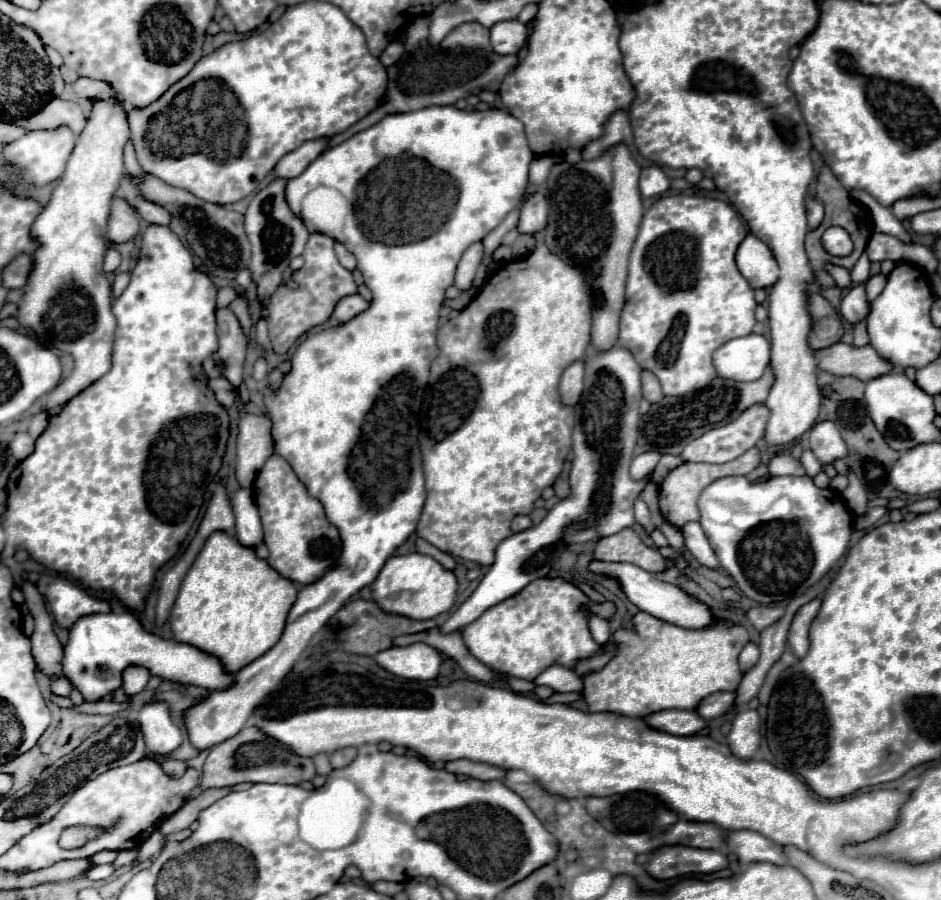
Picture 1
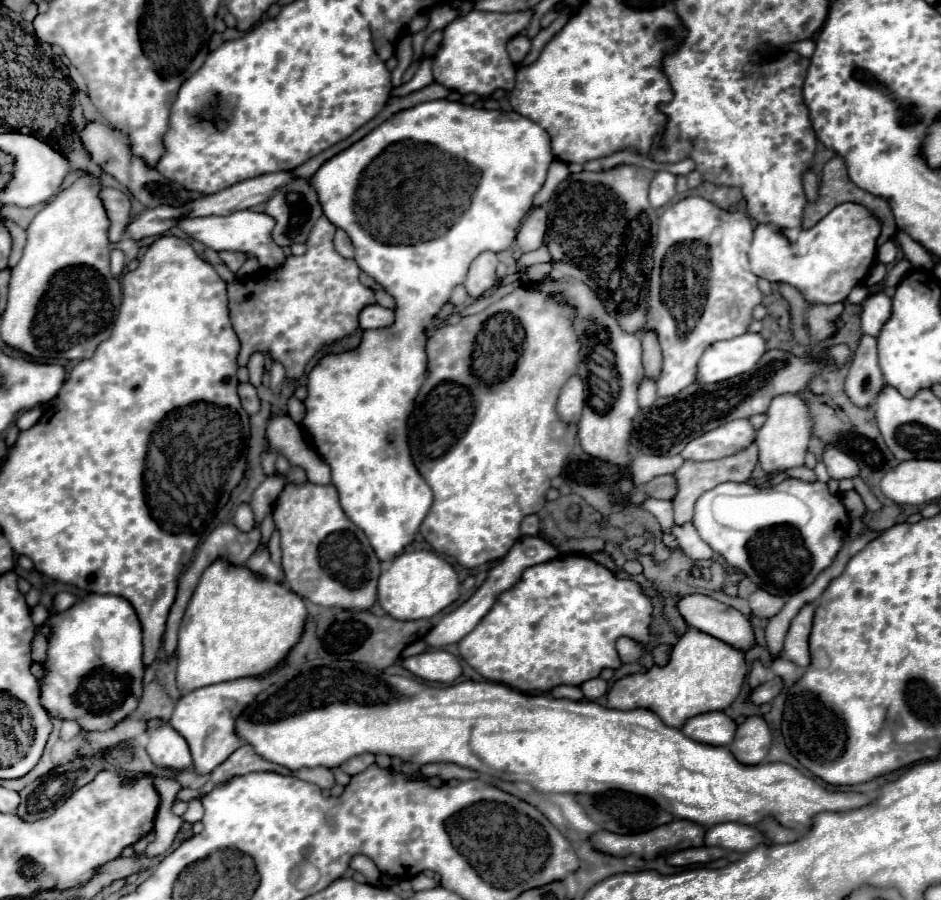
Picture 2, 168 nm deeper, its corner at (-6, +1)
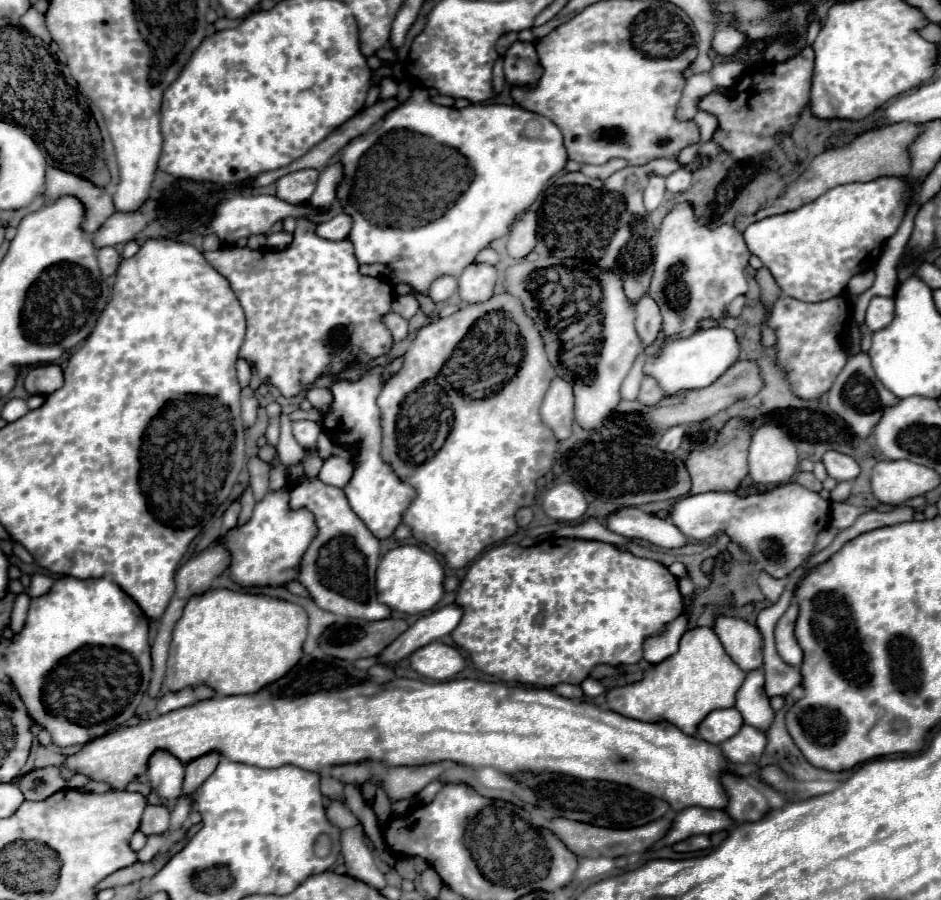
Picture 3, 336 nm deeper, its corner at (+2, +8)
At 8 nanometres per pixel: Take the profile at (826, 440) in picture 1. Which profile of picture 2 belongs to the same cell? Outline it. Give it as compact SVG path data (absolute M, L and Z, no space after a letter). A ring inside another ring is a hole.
M826 449L824 465L826 465L830 477L836 481L852 479L852 477L858 477L858 473L860 473L856 461L852 461L852 457L848 457L846 453L840 453L840 449Z

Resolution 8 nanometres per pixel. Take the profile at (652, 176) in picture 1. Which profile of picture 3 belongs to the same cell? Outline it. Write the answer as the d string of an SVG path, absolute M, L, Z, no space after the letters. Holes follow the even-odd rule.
M650 176L650 184L644 190L644 206L646 210L656 210L666 194L666 178L664 176Z

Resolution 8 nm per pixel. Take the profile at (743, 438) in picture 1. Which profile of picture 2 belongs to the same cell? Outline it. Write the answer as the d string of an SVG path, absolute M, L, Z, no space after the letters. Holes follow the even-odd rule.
M746 419L730 421L728 425L720 425L696 439L692 439L684 449L682 457L692 461L712 461L722 459L732 453L738 453L740 449L748 447L754 441L756 433L752 425Z

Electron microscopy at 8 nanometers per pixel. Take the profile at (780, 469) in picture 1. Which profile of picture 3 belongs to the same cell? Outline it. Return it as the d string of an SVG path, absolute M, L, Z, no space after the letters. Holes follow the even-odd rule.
M796 472L794 474L794 480L798 484L802 484L804 488L808 488L808 490L814 490L814 492L820 492L822 490L822 482L818 482L812 472Z

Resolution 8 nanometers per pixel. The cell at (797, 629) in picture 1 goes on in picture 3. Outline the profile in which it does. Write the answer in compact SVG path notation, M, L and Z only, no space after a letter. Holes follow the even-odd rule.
M794 602L788 606L784 616L776 624L776 648L778 648L778 654L784 658L784 662L788 662L790 666L802 664L802 650L794 636L796 618L798 618L798 606Z

